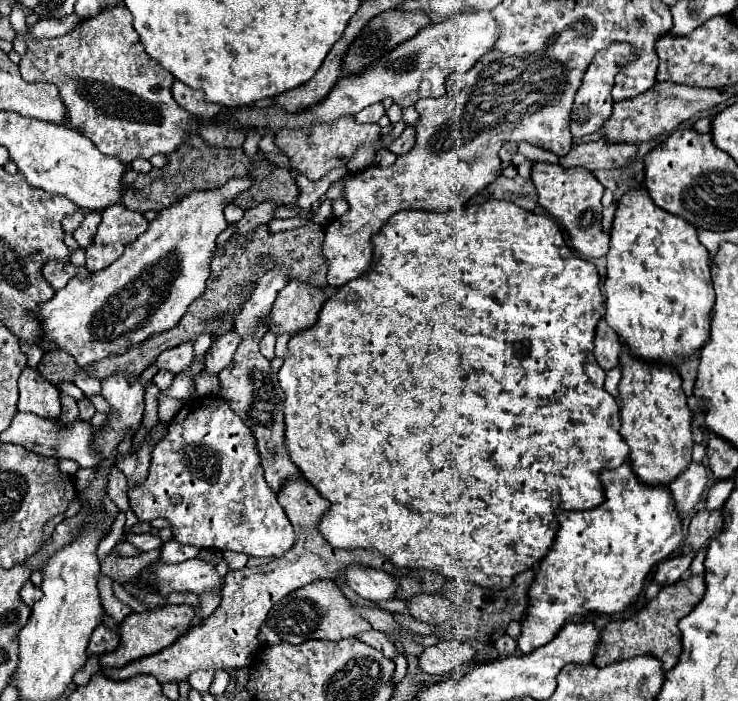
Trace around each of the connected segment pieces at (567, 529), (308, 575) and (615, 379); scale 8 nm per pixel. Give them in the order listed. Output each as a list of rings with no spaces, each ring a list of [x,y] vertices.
[[[624,461],[616,469],[602,469],[600,483],[604,487],[604,503],[590,511],[556,511],[560,529],[550,553],[540,561],[536,581],[530,587],[530,605],[526,619],[522,621],[522,635],[518,637],[518,649],[532,653],[554,639],[560,627],[574,615],[594,613],[618,613],[624,611],[644,587],[644,579],[650,569],[668,557],[684,539],[682,519],[674,507],[674,499],[668,487],[646,485],[632,471],[630,461]]]
[[[290,479],[284,489],[278,493],[278,503],[282,505],[284,513],[288,515],[296,541],[284,557],[272,559],[268,565],[256,565],[256,567],[244,567],[240,571],[228,571],[224,577],[224,589],[222,589],[222,603],[220,607],[204,619],[200,625],[192,627],[186,635],[182,635],[174,645],[168,649],[136,659],[128,663],[122,669],[102,669],[102,675],[110,679],[130,679],[136,675],[152,675],[160,683],[180,683],[188,681],[188,677],[194,671],[200,669],[240,669],[240,667],[250,667],[256,649],[260,647],[256,635],[260,625],[264,623],[268,611],[276,601],[280,601],[284,595],[288,595],[294,589],[300,589],[312,581],[318,579],[338,579],[342,577],[342,571],[350,565],[362,565],[362,567],[374,567],[382,569],[394,577],[406,577],[410,571],[408,569],[398,569],[394,567],[388,559],[384,559],[380,553],[374,549],[334,549],[326,543],[326,539],[318,533],[318,523],[320,519],[328,513],[330,503],[320,497],[320,493],[304,479]]]
[[[614,367],[606,373],[606,391],[610,391],[612,395],[616,395],[616,399],[620,401],[620,395],[618,395],[618,383],[620,383],[622,375],[620,375],[620,369]]]

